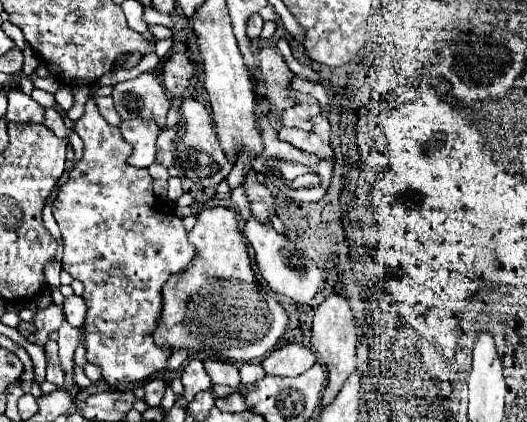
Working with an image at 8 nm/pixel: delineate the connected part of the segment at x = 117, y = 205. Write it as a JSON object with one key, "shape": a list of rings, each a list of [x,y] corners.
{"shape":[[[90,97],[86,101],[86,111],[82,115],[80,121],[76,121],[76,133],[82,137],[84,141],[84,157],[82,161],[76,165],[76,169],[70,171],[70,179],[68,183],[62,187],[56,203],[54,203],[54,219],[62,231],[62,239],[64,239],[64,253],[62,253],[62,269],[68,271],[74,279],[82,281],[84,285],[84,301],[88,305],[88,317],[86,317],[86,323],[84,323],[84,329],[86,329],[86,359],[88,363],[96,365],[102,369],[102,379],[108,383],[108,385],[140,385],[144,383],[144,379],[148,379],[150,375],[158,373],[158,371],[164,371],[166,369],[166,363],[168,363],[168,357],[170,357],[170,349],[162,349],[154,343],[154,331],[158,327],[158,319],[162,315],[162,285],[166,283],[166,279],[172,275],[172,273],[178,273],[182,269],[186,269],[186,265],[190,263],[190,259],[194,259],[194,247],[192,243],[188,241],[188,233],[182,225],[182,219],[176,217],[176,213],[172,211],[170,205],[164,205],[152,191],[152,177],[148,173],[148,169],[134,169],[132,165],[128,165],[128,157],[132,155],[132,147],[124,141],[122,133],[118,127],[112,127],[108,125],[102,115],[98,113],[98,107],[94,103],[94,97]]]}

